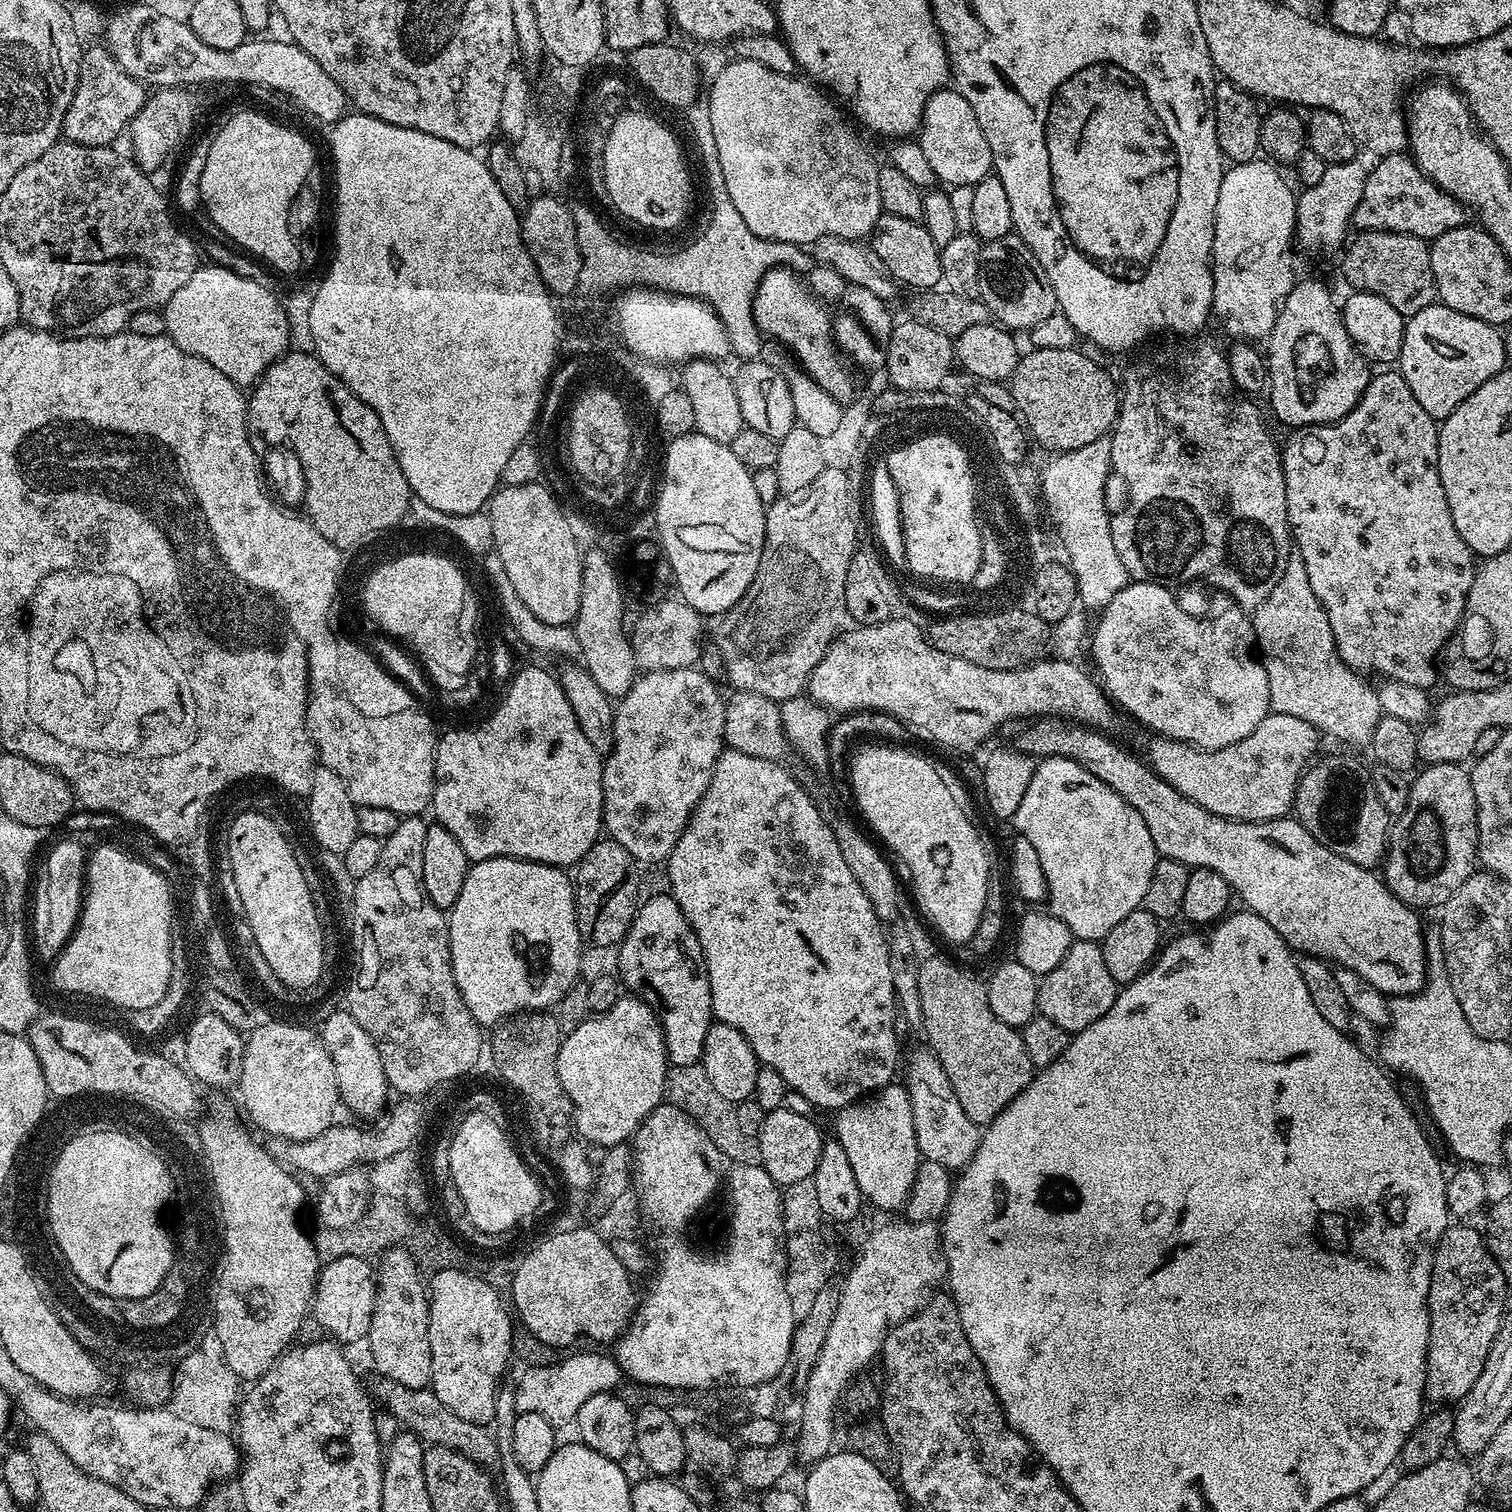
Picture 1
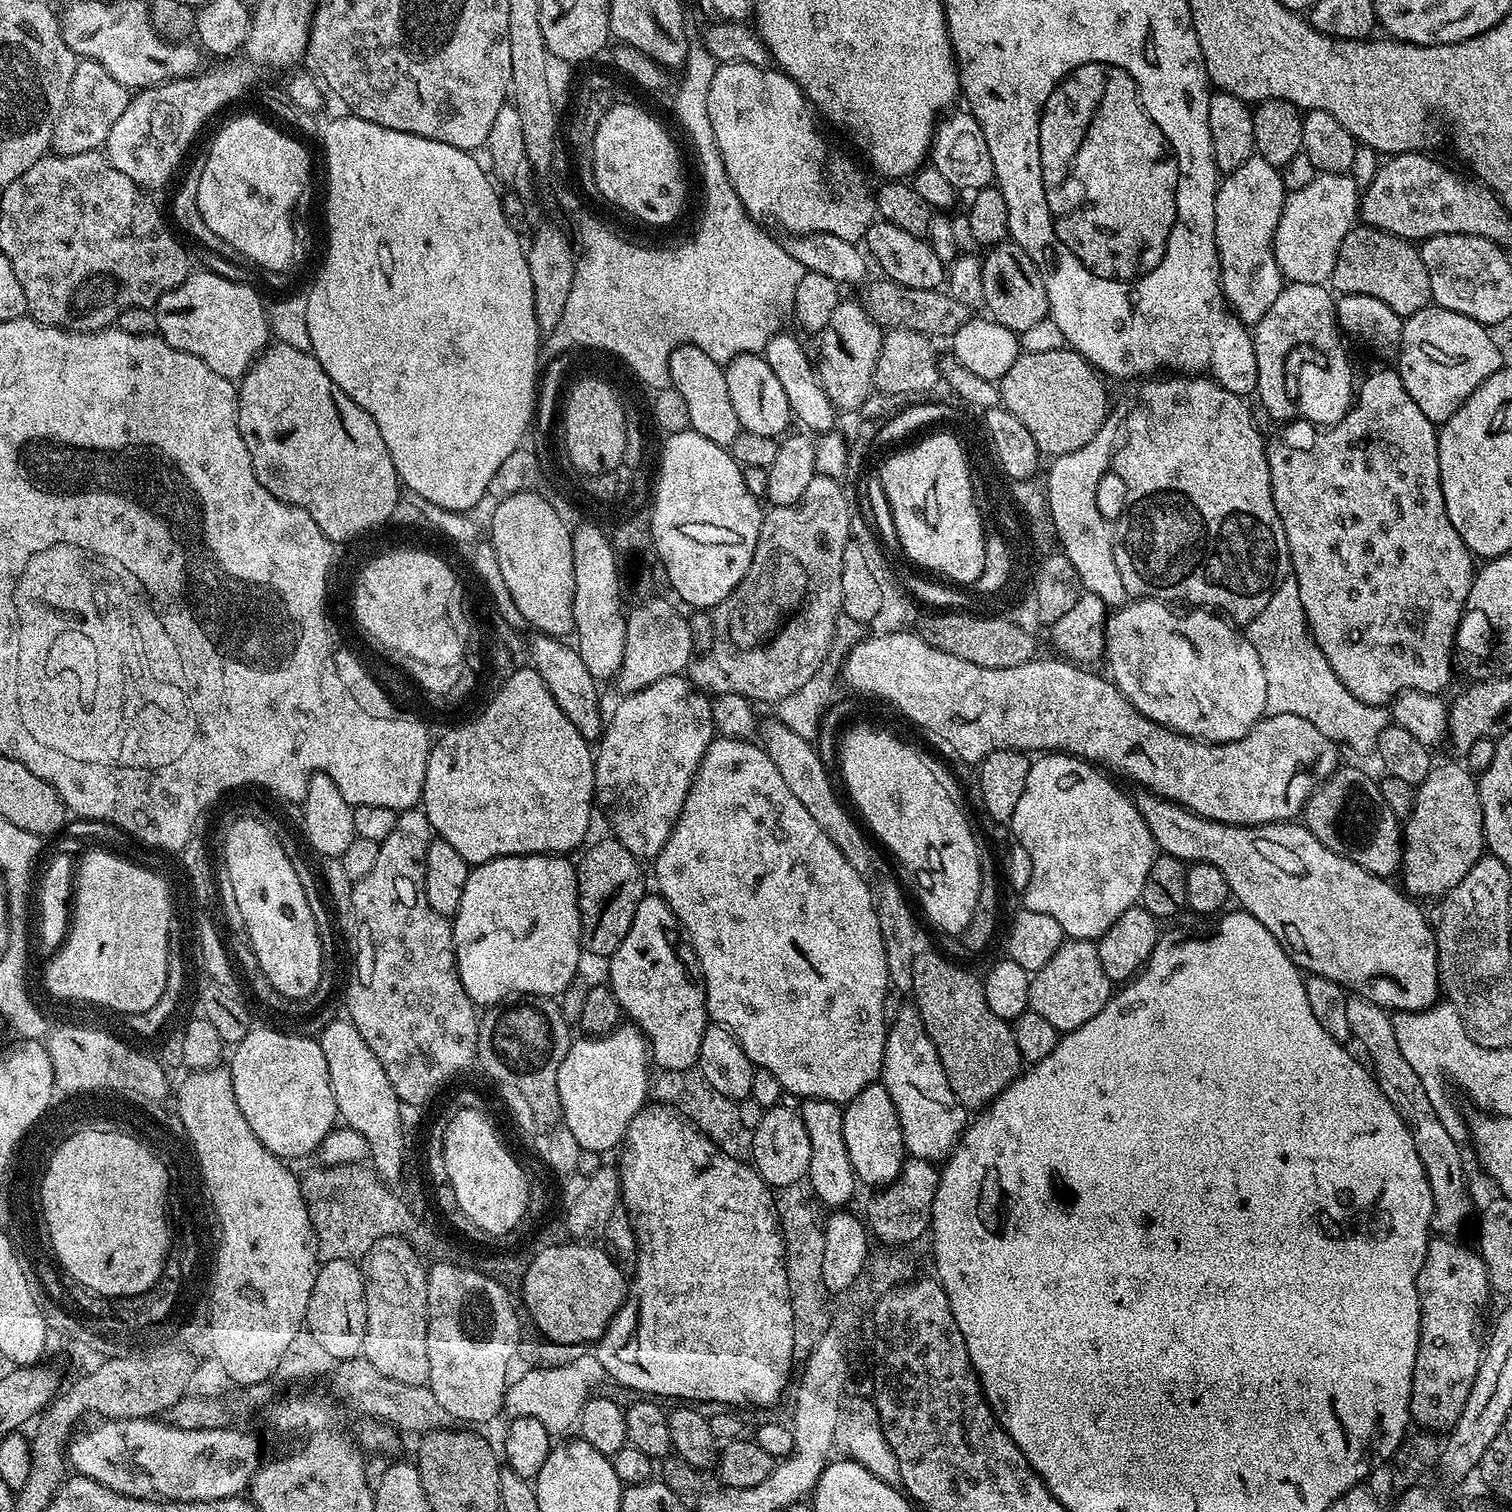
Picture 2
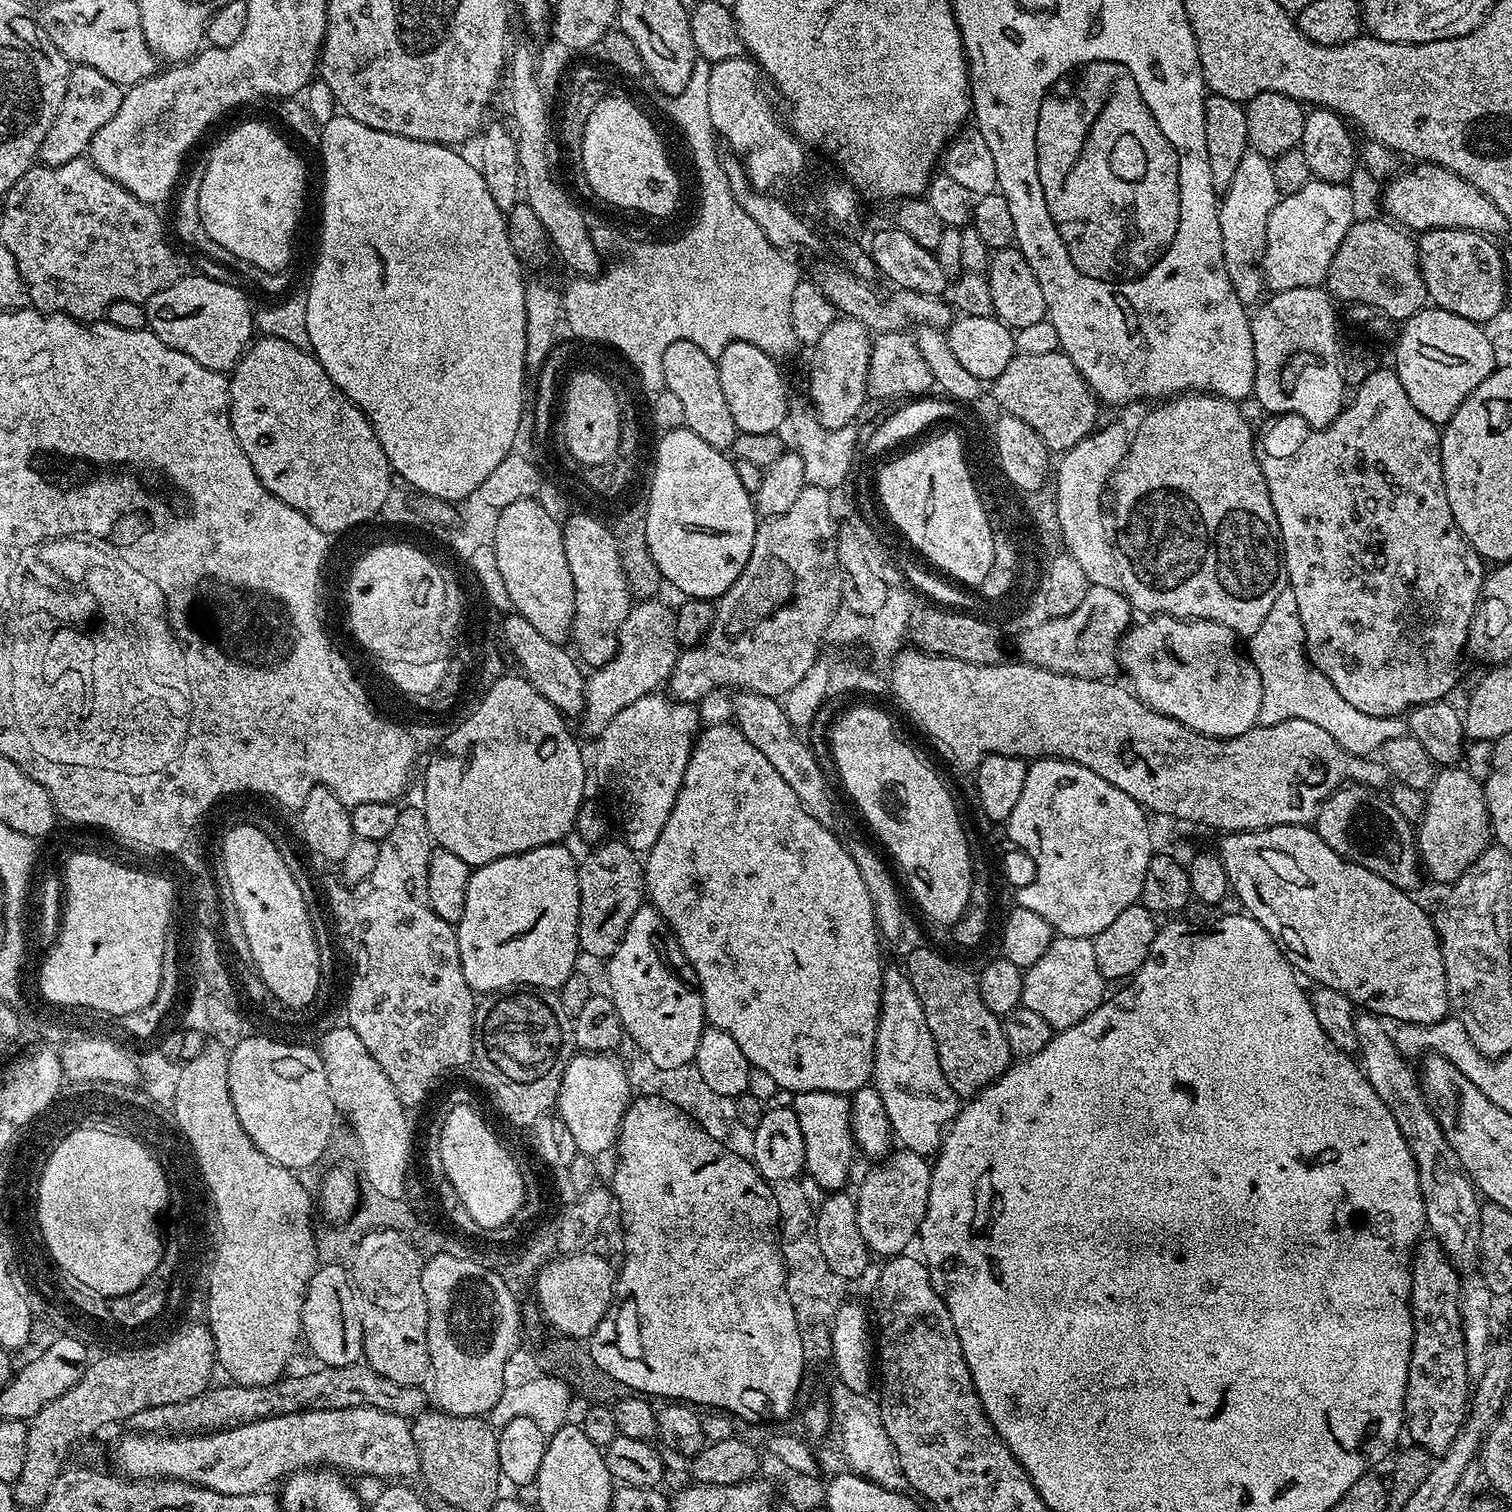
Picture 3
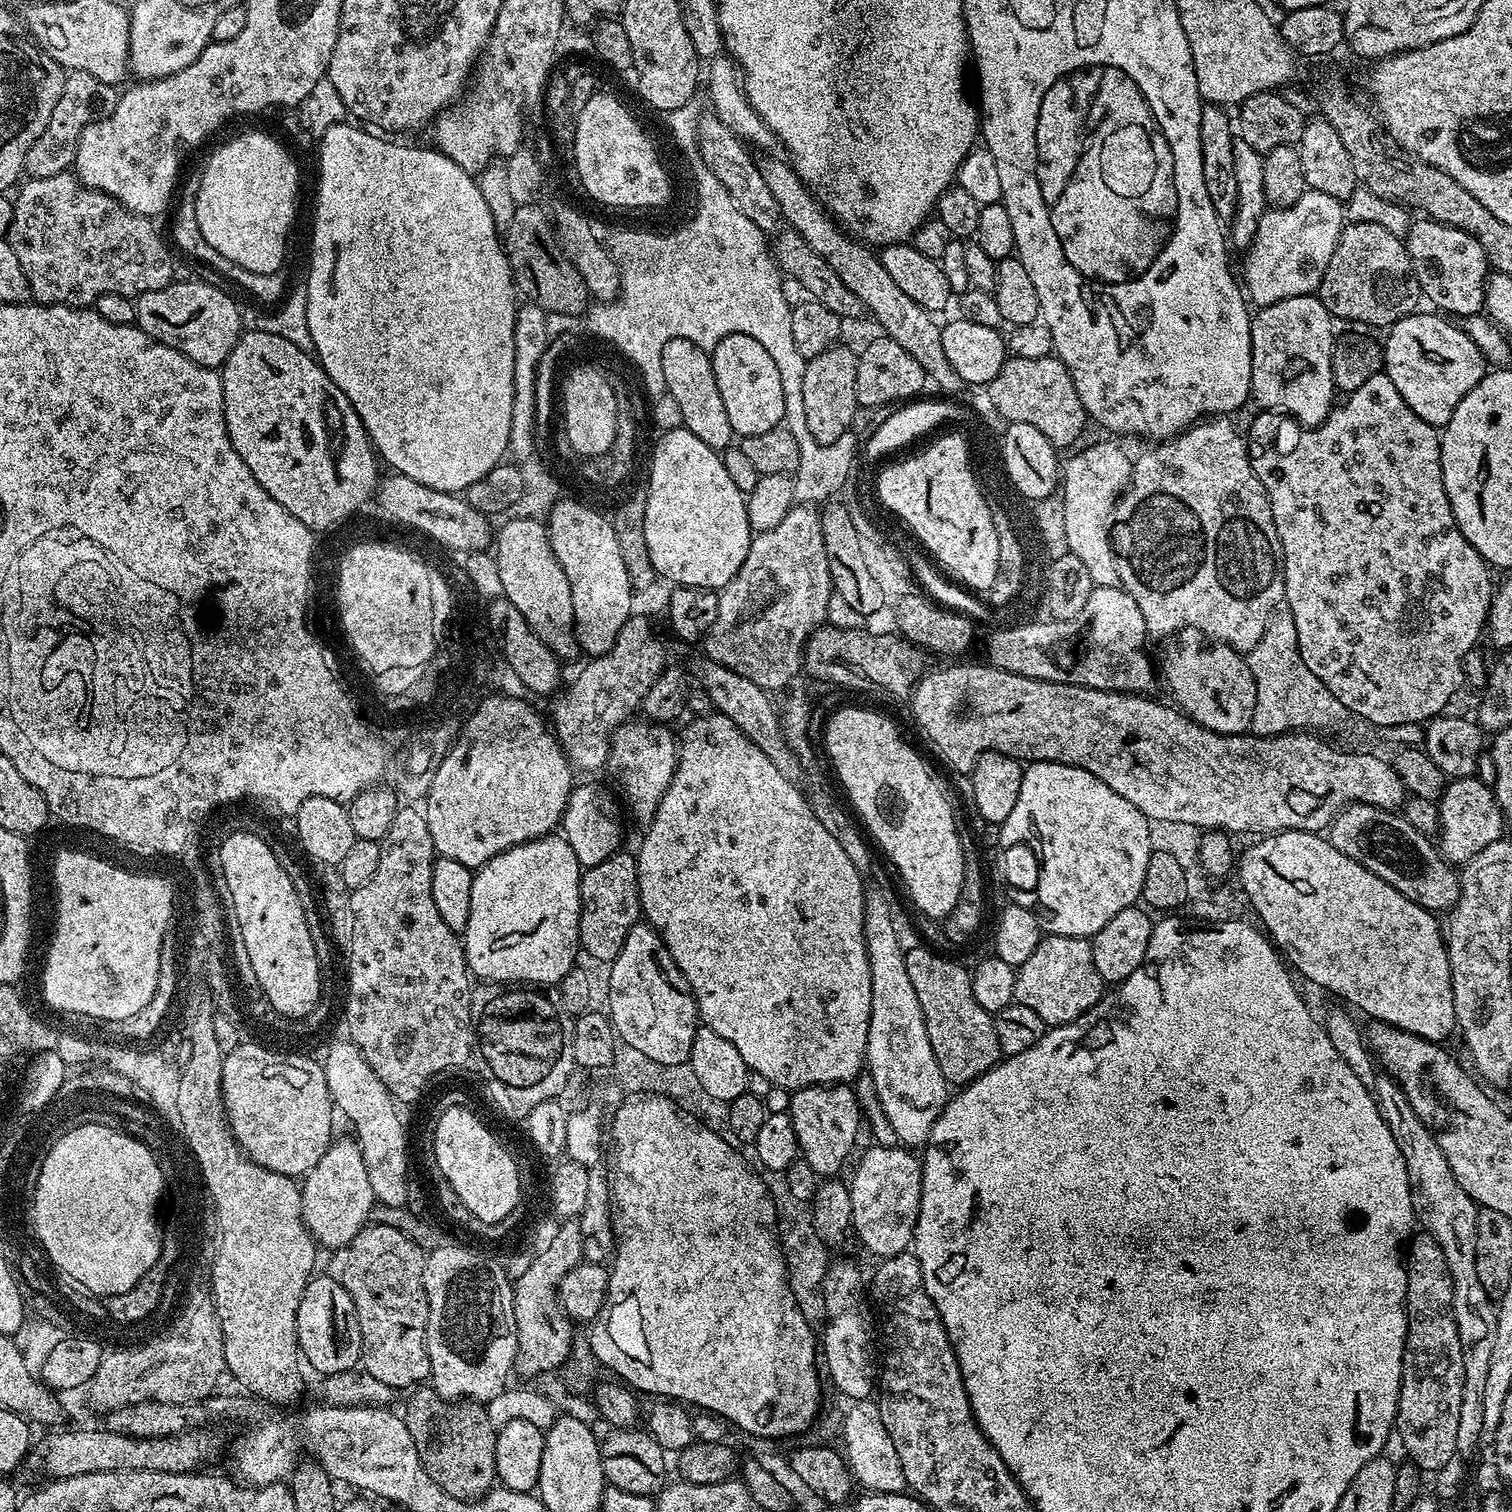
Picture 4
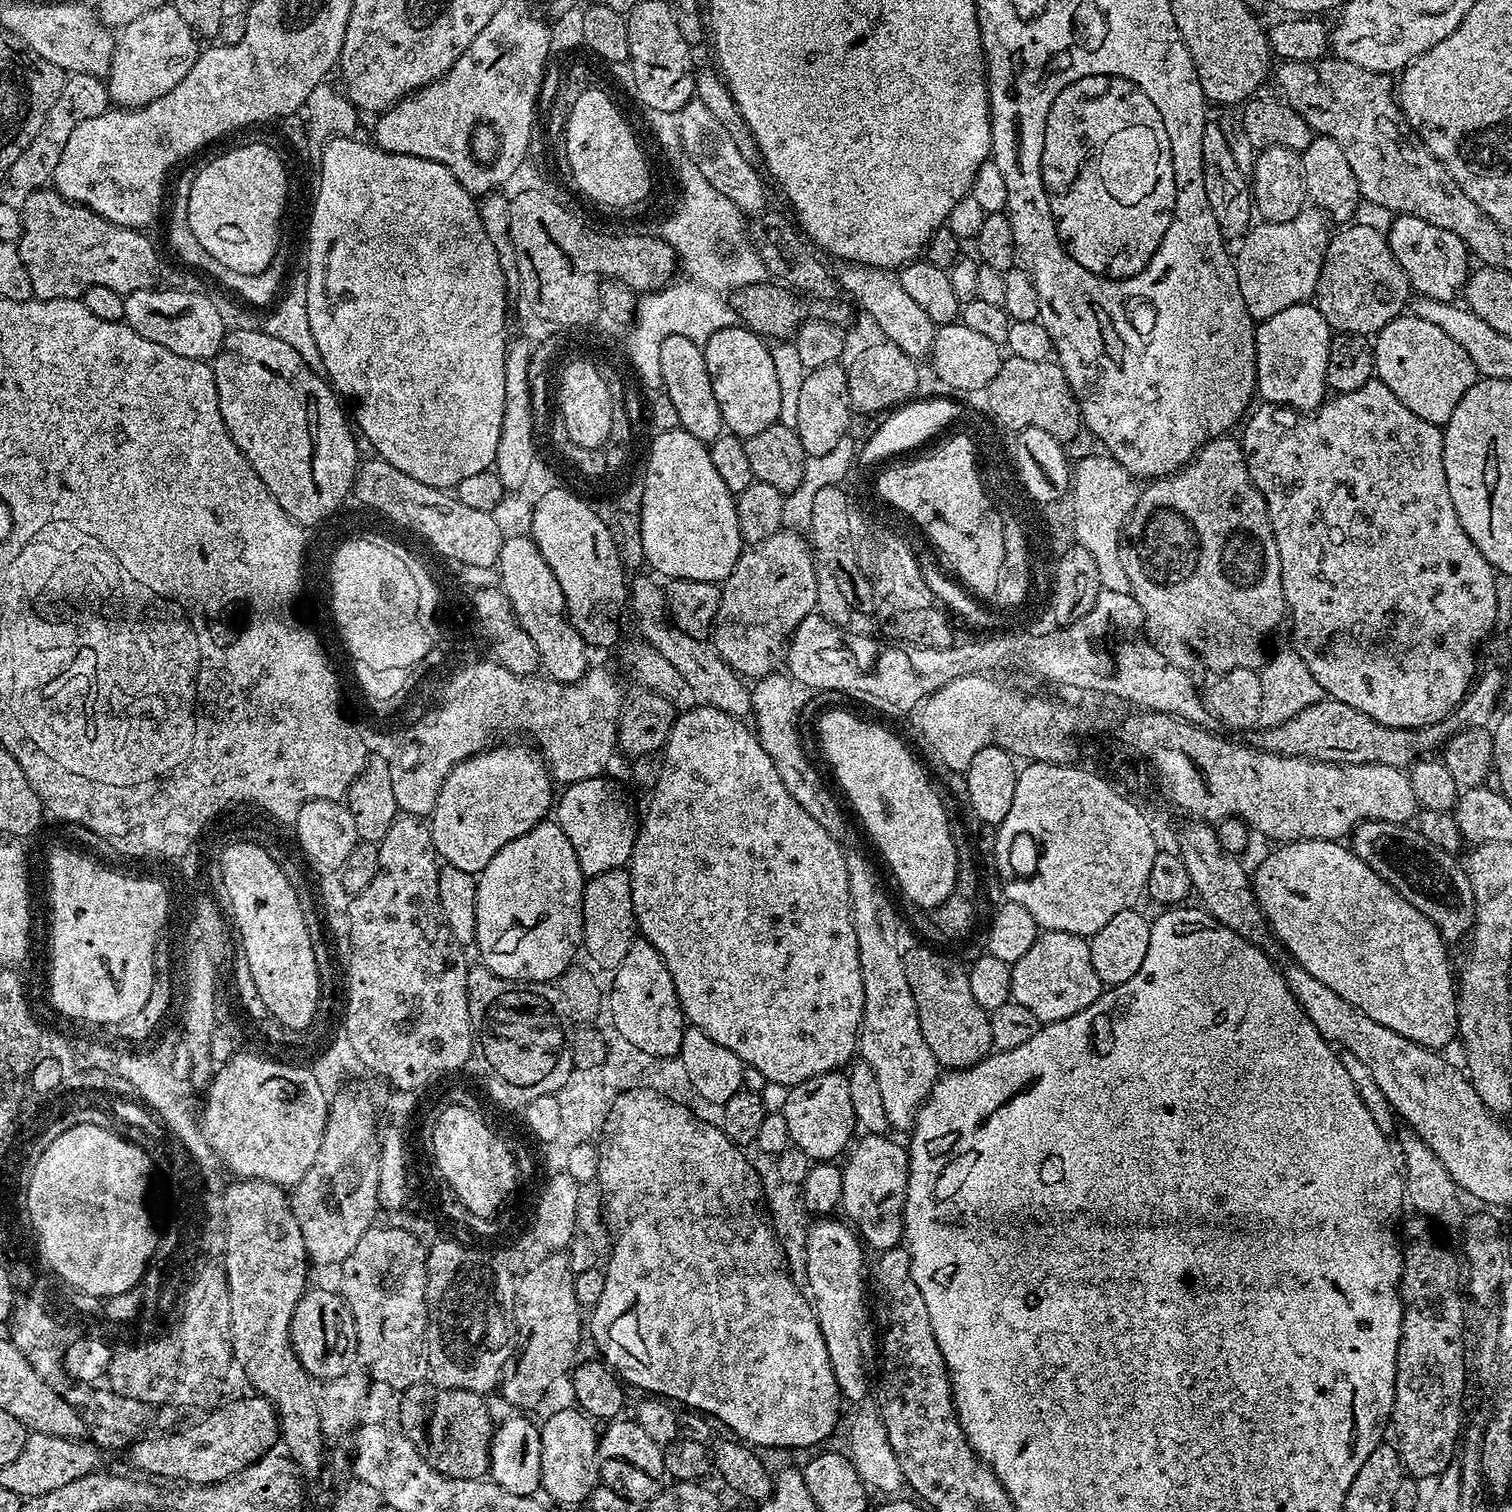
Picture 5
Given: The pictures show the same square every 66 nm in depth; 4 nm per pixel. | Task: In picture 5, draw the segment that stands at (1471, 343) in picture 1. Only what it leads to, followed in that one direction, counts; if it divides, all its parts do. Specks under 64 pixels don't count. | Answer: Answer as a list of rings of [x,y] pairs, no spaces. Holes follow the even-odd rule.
[[[1411,314],[1395,316],[1383,330],[1375,333],[1374,355],[1376,358],[1375,379],[1390,386],[1390,390],[1394,390],[1398,402],[1402,402],[1406,410],[1418,414],[1418,418],[1431,424],[1441,426],[1447,424],[1450,414],[1454,414],[1454,406],[1462,402],[1466,390],[1470,390],[1470,386],[1474,386],[1478,379],[1474,362],[1470,362],[1470,354],[1466,354],[1466,350],[1462,350],[1462,346],[1458,346],[1458,342],[1454,342],[1450,334],[1443,333],[1438,326],[1434,326],[1434,322],[1426,322]]]

